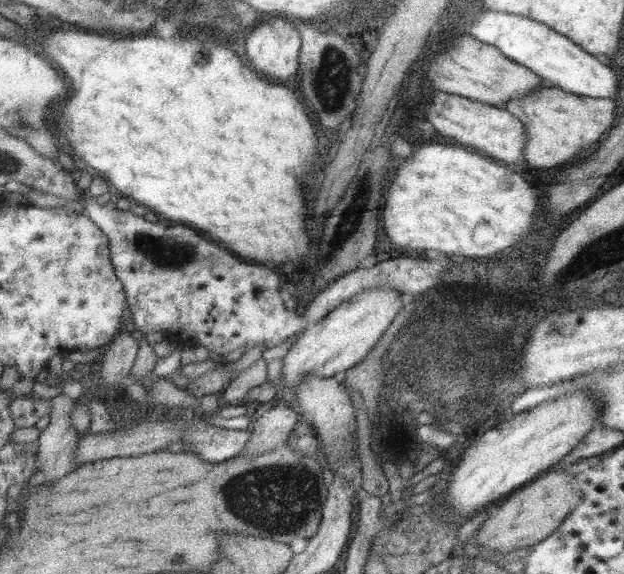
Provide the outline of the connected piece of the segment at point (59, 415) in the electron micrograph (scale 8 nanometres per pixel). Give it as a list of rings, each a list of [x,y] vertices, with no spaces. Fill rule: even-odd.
[[[62,392],[57,396],[50,398],[50,415],[47,426],[39,432],[39,436],[36,441],[36,466],[40,468],[44,476],[44,485],[52,485],[56,480],[66,476],[69,472],[72,472],[74,468],[78,468],[82,464],[81,461],[76,460],[74,457],[74,450],[76,450],[76,444],[80,438],[79,432],[77,432],[70,422],[70,409],[74,405],[75,400],[64,395]]]

